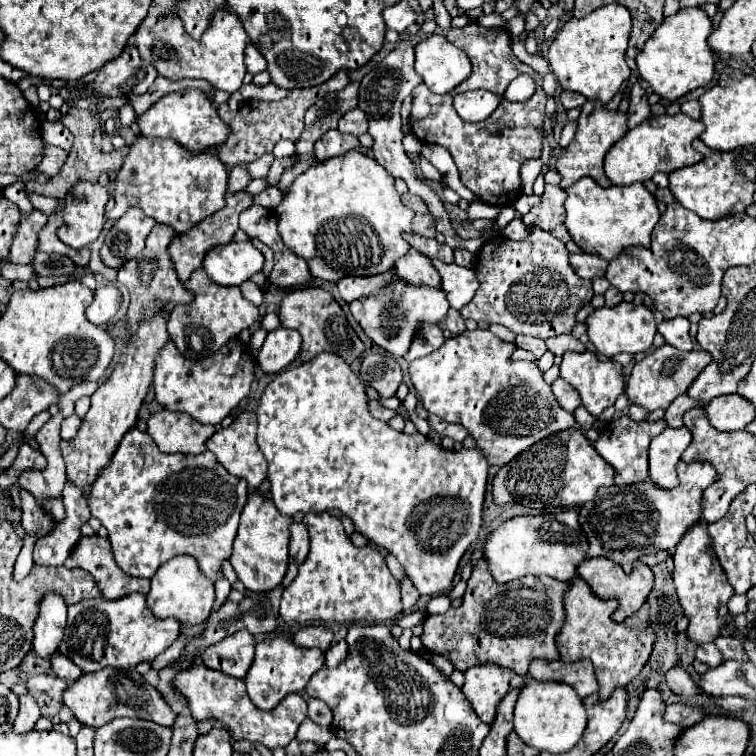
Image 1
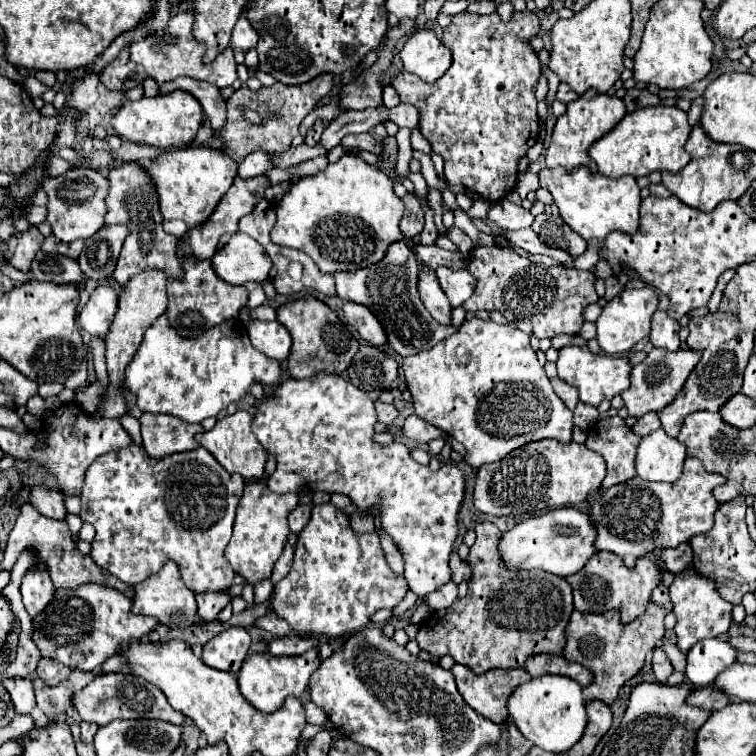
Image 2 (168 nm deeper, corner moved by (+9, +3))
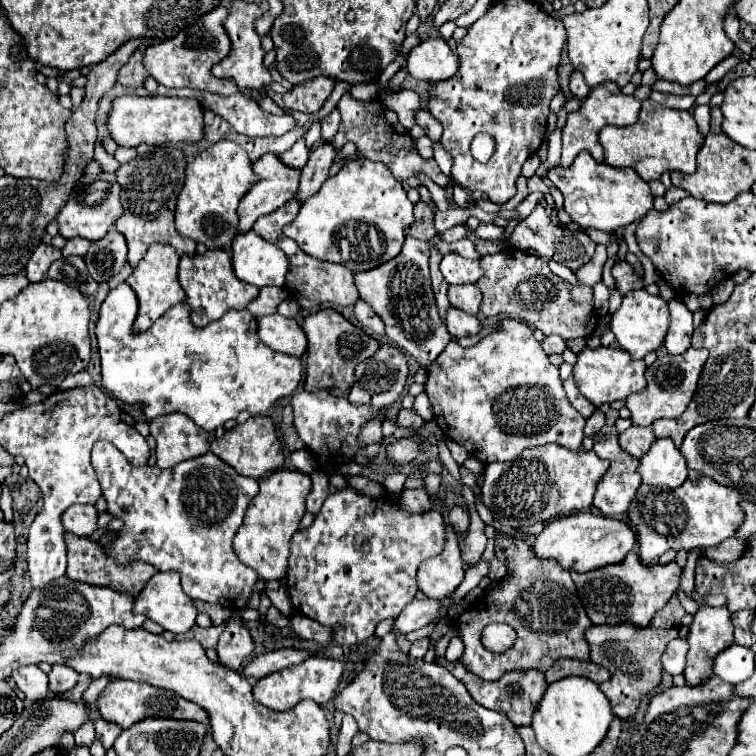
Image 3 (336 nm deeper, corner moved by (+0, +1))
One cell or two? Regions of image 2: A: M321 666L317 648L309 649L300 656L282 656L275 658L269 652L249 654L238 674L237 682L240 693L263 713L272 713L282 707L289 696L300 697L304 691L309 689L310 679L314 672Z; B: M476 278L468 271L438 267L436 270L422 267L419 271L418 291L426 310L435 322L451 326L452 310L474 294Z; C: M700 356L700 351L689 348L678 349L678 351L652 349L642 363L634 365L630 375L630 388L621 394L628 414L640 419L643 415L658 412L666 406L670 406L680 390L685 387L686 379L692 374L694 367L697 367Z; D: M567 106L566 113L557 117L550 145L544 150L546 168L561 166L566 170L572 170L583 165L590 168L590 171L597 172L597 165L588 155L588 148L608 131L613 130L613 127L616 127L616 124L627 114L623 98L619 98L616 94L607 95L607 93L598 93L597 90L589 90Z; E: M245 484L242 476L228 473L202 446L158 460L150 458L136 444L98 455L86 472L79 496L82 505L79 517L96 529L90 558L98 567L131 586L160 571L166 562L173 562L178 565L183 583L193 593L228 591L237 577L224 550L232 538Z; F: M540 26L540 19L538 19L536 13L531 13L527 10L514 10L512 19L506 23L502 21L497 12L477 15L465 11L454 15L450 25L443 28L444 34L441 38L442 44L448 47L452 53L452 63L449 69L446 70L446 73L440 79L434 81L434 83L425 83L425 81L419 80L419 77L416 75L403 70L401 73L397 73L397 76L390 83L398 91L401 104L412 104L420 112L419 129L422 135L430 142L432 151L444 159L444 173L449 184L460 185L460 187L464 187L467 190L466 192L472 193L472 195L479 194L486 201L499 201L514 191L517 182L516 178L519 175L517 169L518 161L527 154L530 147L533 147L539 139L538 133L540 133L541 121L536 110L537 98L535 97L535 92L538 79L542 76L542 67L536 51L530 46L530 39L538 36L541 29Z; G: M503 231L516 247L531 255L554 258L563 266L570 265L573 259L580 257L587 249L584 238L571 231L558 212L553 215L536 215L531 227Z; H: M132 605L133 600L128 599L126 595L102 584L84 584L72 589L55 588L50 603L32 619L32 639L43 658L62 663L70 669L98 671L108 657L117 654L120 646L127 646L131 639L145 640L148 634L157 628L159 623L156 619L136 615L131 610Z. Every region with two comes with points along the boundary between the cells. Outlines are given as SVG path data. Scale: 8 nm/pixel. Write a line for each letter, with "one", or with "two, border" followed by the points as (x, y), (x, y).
A: one
B: two, border (435, 270), (438, 285), (452, 308)
C: one
D: one
E: one
F: one
G: two, border (531, 227), (533, 232), (545, 244), (563, 249), (573, 258)
H: one

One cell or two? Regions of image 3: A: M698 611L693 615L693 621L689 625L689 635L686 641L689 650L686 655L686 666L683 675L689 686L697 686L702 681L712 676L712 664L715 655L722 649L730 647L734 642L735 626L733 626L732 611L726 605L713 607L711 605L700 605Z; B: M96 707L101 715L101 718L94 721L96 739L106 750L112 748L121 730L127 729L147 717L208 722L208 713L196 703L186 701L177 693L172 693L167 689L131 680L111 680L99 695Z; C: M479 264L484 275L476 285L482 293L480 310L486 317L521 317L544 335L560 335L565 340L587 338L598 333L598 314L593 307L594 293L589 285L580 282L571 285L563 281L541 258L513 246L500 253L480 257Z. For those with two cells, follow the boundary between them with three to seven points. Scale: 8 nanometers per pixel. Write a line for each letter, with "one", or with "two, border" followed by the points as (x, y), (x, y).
A: one
B: two, border (101, 718), (114, 722), (122, 729)
C: one

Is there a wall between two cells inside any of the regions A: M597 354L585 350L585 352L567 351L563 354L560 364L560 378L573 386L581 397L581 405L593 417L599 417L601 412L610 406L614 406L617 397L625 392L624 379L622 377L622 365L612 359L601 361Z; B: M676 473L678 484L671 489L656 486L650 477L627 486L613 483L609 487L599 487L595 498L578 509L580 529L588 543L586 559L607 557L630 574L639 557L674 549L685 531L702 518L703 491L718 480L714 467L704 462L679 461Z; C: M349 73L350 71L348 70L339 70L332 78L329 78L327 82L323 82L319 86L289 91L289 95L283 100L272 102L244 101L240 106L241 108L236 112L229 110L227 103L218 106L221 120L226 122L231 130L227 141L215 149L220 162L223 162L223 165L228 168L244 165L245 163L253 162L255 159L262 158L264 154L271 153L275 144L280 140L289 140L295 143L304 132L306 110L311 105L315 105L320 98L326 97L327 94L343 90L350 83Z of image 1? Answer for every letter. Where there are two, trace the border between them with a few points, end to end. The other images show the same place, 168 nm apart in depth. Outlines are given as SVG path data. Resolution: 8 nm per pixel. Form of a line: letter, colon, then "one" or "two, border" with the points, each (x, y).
A: one
B: one
C: one

